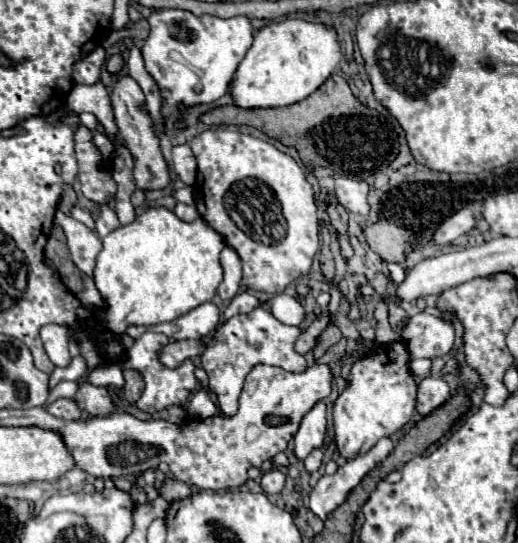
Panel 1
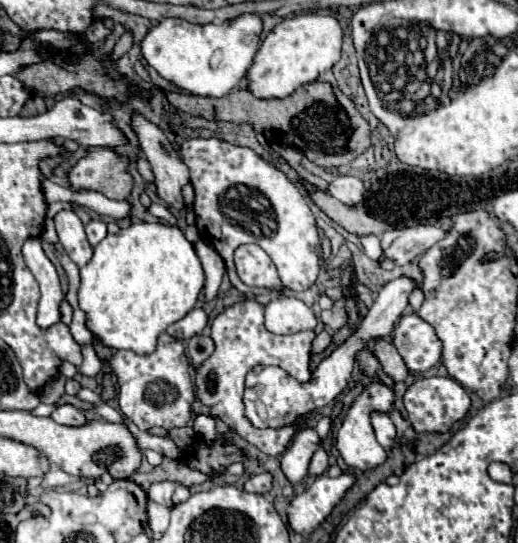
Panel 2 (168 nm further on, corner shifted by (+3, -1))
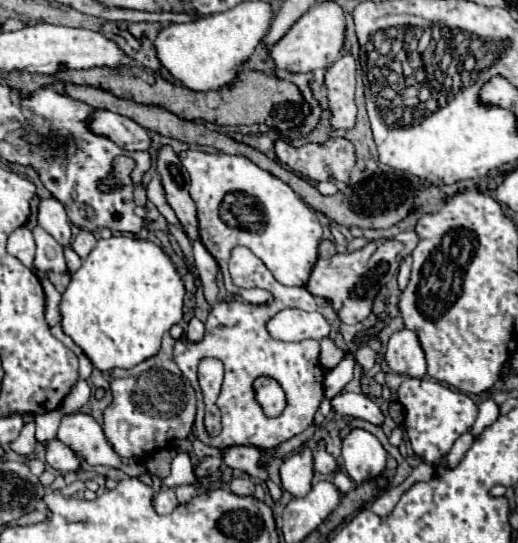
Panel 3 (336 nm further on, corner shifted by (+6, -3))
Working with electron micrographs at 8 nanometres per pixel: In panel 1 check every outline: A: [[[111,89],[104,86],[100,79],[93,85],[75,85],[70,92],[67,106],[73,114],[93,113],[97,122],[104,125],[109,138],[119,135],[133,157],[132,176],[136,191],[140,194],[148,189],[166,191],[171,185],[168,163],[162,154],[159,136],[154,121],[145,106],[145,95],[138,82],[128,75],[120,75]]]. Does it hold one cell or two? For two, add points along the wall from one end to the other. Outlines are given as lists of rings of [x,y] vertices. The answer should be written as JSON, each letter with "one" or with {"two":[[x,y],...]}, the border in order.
{"A":{"two":[[110,89],[108,97],[112,118],[119,134]]}}

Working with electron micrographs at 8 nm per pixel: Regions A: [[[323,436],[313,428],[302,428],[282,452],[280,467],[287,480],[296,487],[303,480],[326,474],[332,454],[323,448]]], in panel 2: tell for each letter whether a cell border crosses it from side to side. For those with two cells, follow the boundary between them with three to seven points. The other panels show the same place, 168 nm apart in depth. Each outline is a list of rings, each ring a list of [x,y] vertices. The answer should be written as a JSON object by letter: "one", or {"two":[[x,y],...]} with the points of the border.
{"A":{"two":[[321,442],[310,458],[308,465],[309,477]]}}

